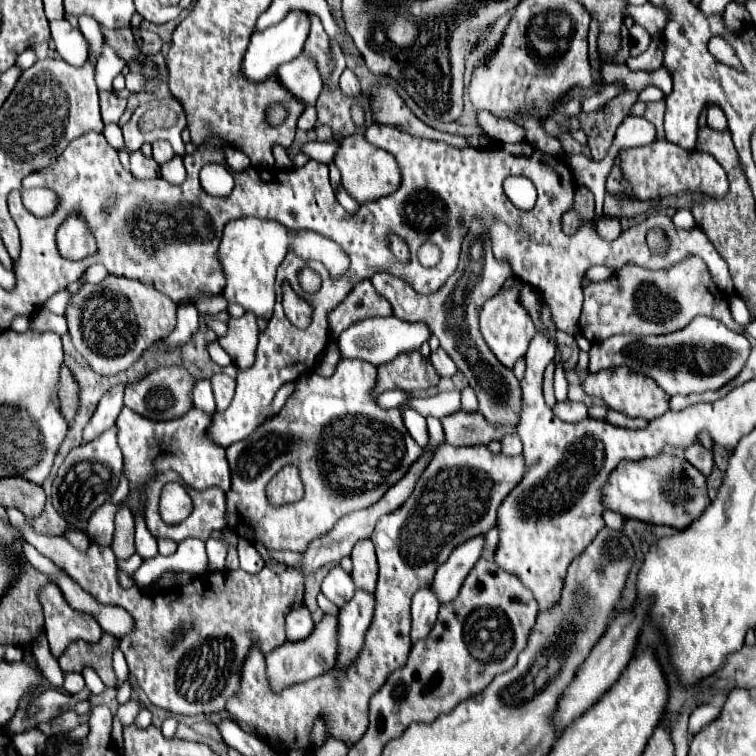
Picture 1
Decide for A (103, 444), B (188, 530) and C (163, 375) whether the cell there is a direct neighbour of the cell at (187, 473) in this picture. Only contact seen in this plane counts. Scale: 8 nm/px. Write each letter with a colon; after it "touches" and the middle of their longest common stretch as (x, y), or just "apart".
A: touches (119, 447)
B: touches (154, 475)
C: touches (154, 419)

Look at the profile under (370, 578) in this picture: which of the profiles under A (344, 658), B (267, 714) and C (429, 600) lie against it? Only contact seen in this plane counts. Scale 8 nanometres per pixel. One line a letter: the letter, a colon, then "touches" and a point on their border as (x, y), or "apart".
A: touches (365, 590)
B: touches (376, 562)
C: apart

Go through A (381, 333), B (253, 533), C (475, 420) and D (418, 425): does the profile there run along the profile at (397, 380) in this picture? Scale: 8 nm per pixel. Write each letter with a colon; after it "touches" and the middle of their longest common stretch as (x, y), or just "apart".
A: touches (397, 355)
B: touches (374, 384)
C: apart
D: apart

